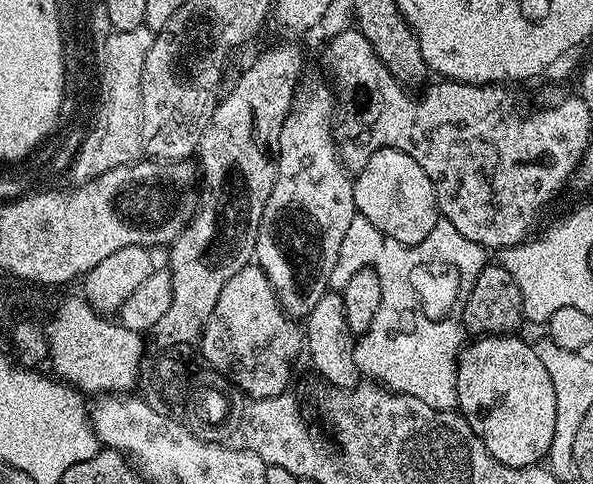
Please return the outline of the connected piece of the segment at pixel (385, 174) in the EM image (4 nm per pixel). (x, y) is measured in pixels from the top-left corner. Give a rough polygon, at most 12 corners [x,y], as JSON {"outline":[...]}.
{"outline":[[380,149],[355,174],[357,214],[417,245],[436,186],[410,155]]}

